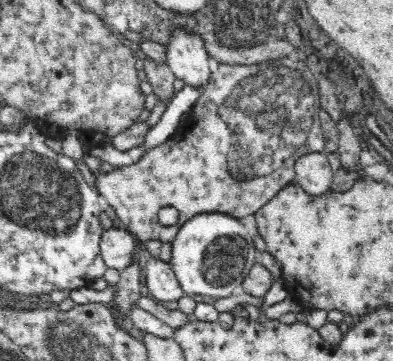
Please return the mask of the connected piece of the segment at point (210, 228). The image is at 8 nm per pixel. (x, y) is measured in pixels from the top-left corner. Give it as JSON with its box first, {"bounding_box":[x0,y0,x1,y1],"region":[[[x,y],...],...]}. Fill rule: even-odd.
{"bounding_box":[169,213,255,299],"region":[[[203,213],[195,215],[189,219],[177,233],[172,244],[172,257],[169,264],[179,280],[179,284],[183,292],[187,296],[213,296],[217,299],[223,299],[235,294],[234,290],[238,286],[242,286],[242,281],[245,276],[248,276],[248,271],[255,264],[255,240],[247,227],[243,225],[240,219],[236,219],[231,215],[221,213]]]}

